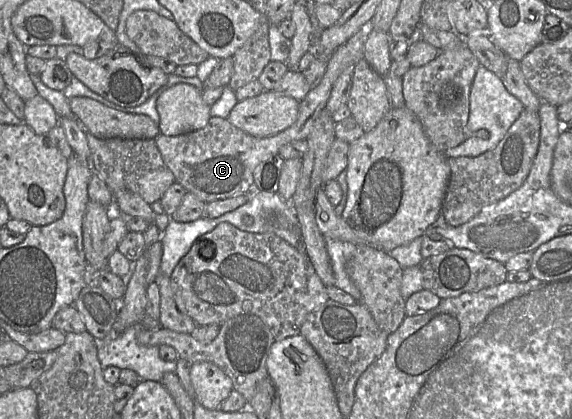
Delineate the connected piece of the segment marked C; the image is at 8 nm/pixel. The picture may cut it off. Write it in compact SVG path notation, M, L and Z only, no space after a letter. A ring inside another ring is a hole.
M359 32L329 55L321 82L300 101L296 121L280 133L268 137L252 136L221 117L210 117L206 126L186 134L166 136L159 133L154 140L175 181L205 203L249 193L254 187L253 172L260 162L278 154L279 149L291 141L307 139L341 73L363 59L364 40L365 32Z

